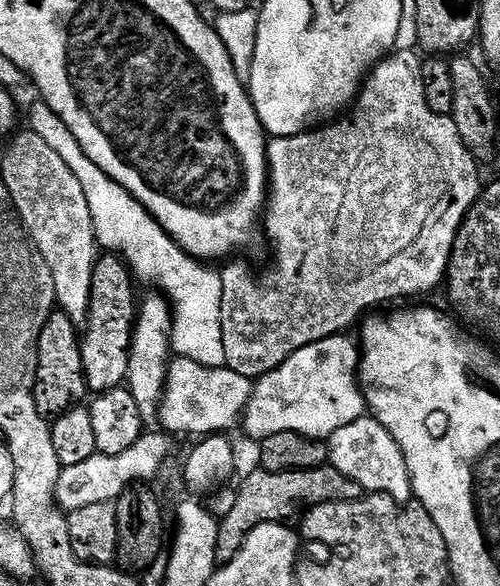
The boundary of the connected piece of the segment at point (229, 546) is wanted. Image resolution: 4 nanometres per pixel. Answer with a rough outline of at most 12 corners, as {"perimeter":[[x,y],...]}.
{"perimeter":[[330,464],[256,468],[220,519],[215,561],[225,565],[257,525],[290,521],[365,491]]}

